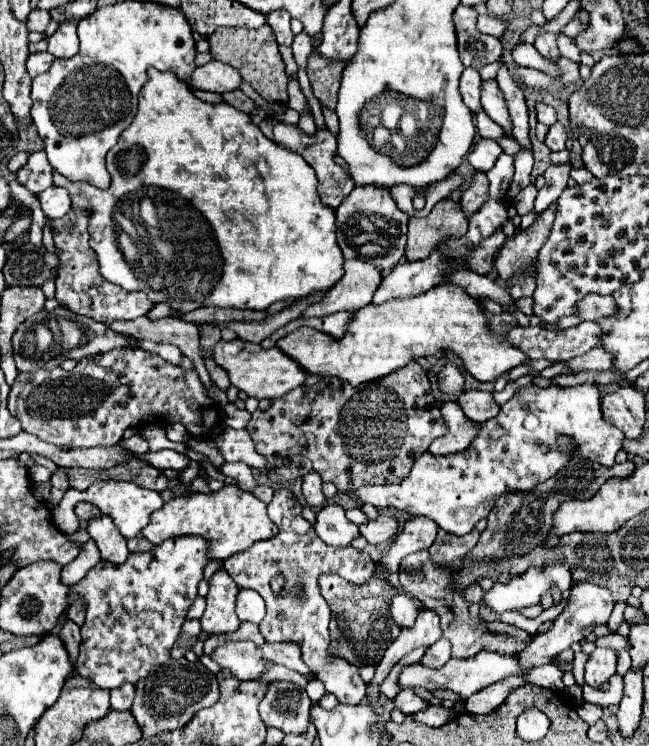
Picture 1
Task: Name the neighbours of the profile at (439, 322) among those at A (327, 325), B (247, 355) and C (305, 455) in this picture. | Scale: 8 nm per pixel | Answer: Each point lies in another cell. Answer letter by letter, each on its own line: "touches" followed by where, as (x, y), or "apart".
A: touches (344, 333)
B: touches (292, 359)
C: touches (366, 381)

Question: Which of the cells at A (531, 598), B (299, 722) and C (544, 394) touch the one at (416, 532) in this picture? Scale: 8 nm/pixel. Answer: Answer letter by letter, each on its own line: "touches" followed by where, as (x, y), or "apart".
A: apart
B: apart
C: touches (429, 519)

